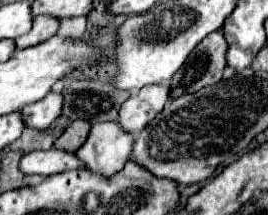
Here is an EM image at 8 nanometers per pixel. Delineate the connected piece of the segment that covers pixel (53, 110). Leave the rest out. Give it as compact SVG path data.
M49 92L43 100L33 102L33 104L29 104L29 106L25 106L21 110L23 112L23 120L31 128L45 130L61 114L61 106L63 106L63 94L61 92Z

